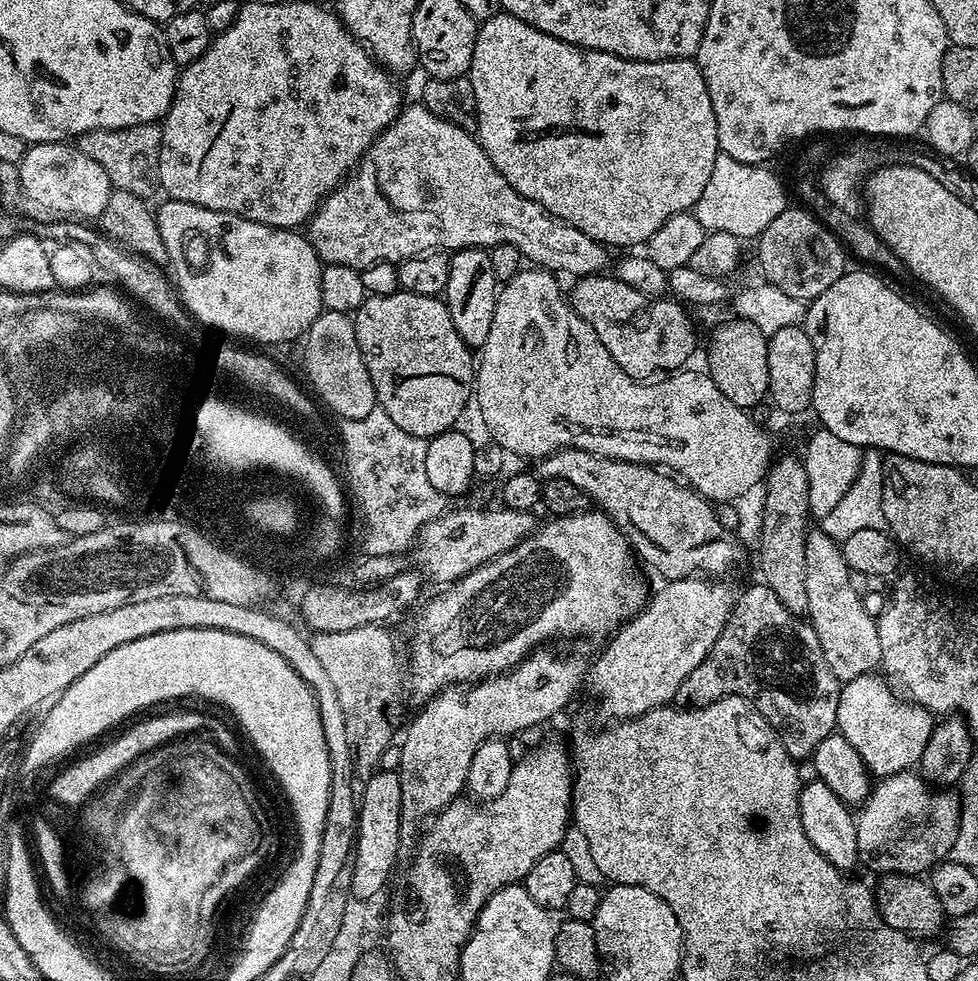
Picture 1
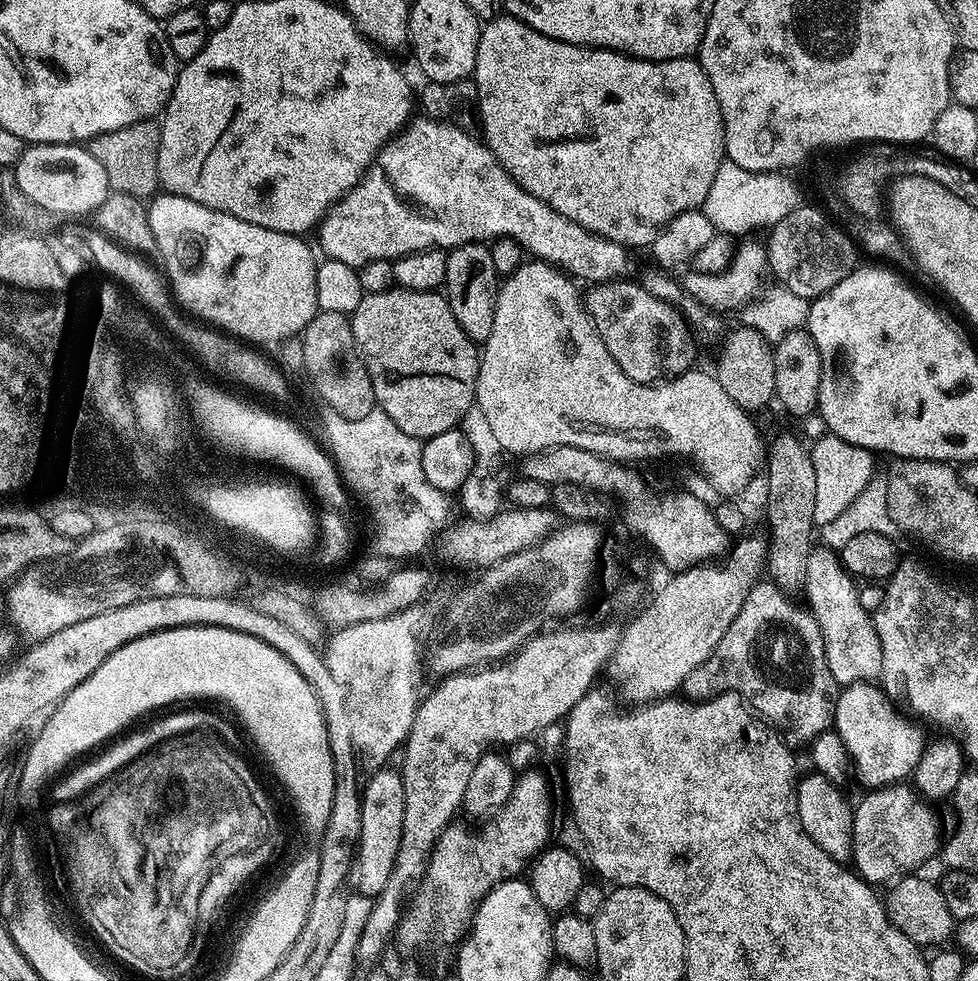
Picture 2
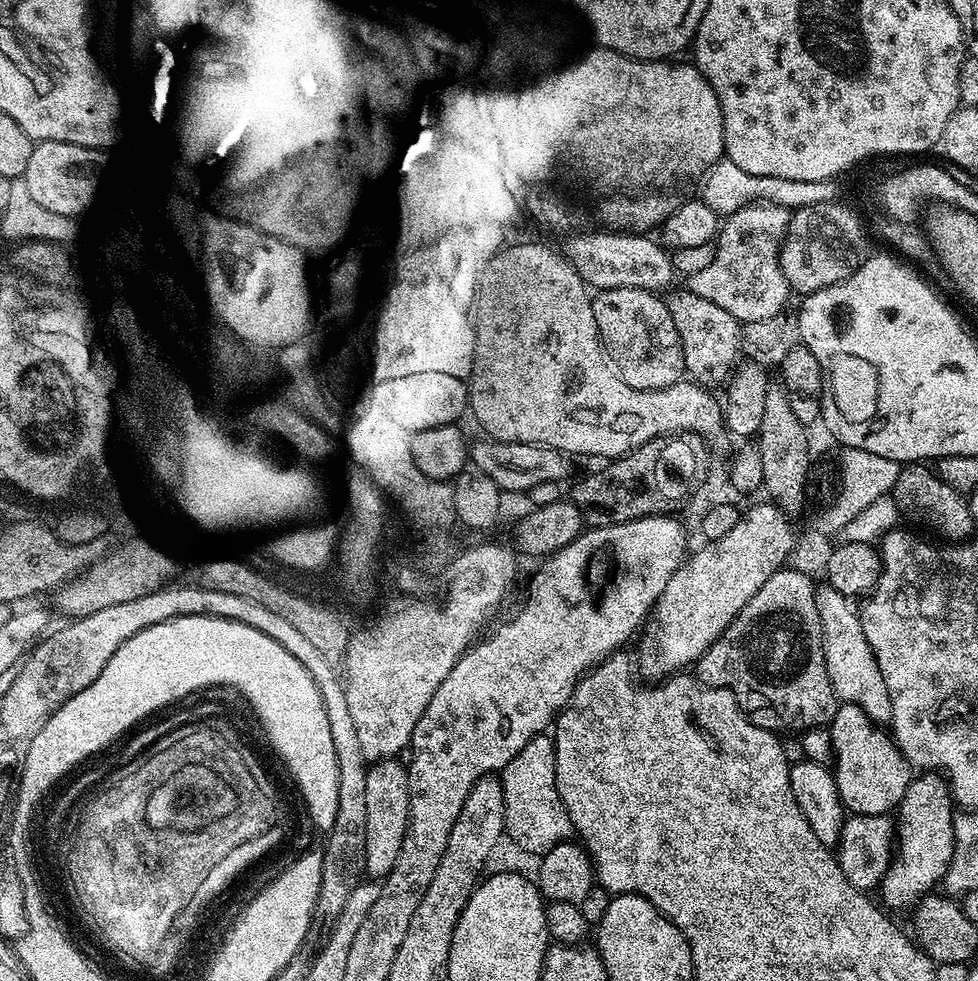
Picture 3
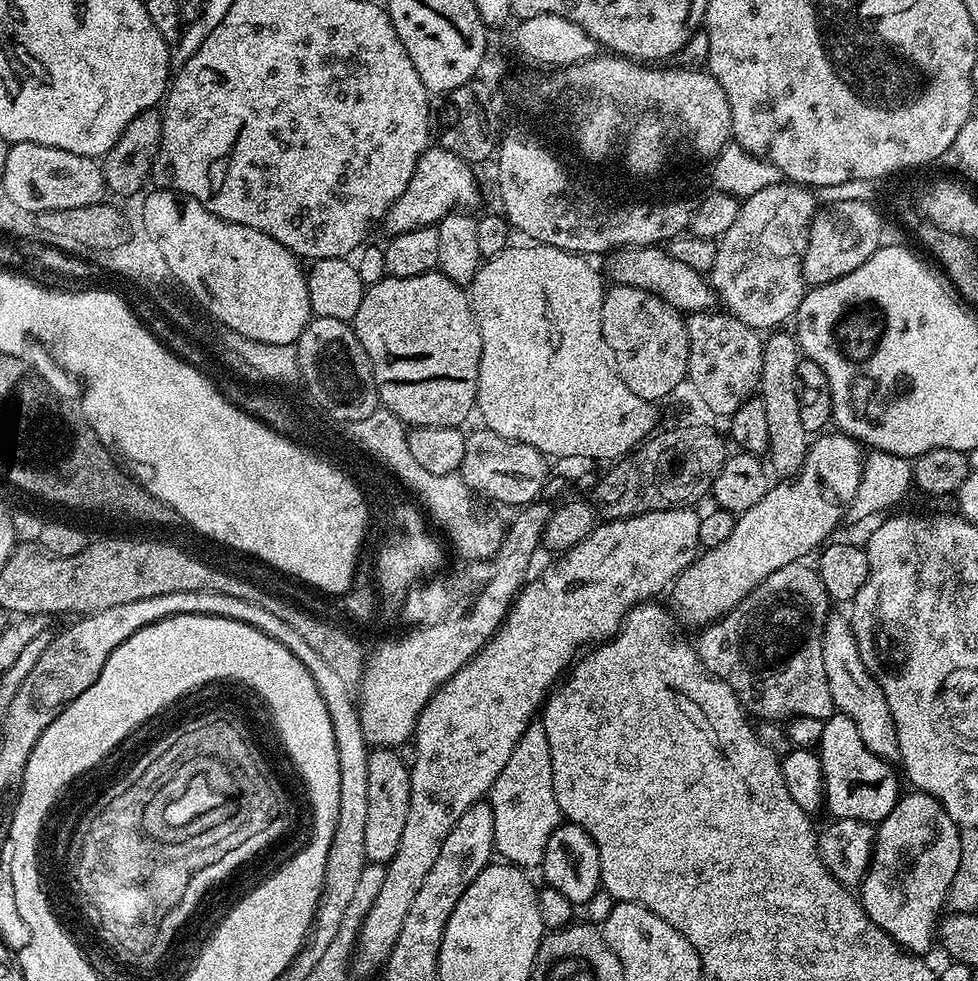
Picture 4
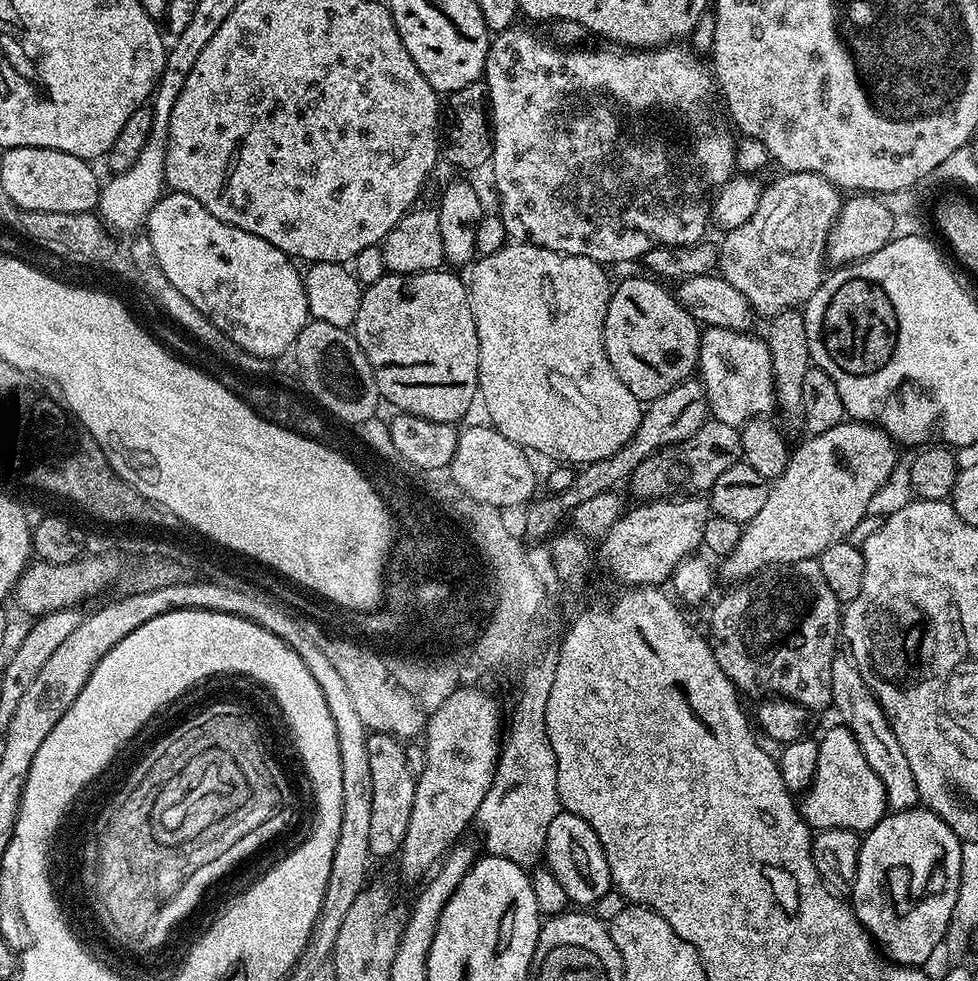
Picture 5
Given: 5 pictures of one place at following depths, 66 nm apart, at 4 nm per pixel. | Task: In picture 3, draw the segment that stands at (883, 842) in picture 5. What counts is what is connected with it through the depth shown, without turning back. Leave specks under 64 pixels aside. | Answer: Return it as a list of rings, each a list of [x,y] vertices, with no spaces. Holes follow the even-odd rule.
[[[928,770],[913,778],[910,786],[906,786],[906,794],[900,803],[898,815],[894,820],[894,851],[878,885],[878,893],[880,892],[881,896],[879,899],[885,909],[911,909],[917,901],[929,895],[935,889],[932,887],[935,884],[937,887],[943,881],[950,858],[954,854],[954,801],[952,791],[948,788],[948,781],[941,773]]]

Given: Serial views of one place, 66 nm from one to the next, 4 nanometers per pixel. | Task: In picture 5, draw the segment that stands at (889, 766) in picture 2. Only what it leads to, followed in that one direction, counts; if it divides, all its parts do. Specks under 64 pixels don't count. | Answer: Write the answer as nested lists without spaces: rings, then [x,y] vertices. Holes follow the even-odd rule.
[[[835,726],[824,737],[819,737],[818,743],[818,766],[814,770],[814,778],[807,792],[803,793],[798,807],[808,827],[813,830],[823,830],[825,828],[845,828],[857,834],[869,832],[878,821],[889,811],[886,802],[886,790],[882,786],[882,778],[870,770],[870,762],[862,754],[854,734],[843,726]]]

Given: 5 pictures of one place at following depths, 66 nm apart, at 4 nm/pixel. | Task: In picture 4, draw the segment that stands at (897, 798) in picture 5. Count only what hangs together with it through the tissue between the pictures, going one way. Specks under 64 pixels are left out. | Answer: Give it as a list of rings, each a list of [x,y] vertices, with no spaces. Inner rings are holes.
[[[829,615],[824,624],[822,662],[826,666],[826,682],[830,682],[833,709],[846,714],[855,722],[858,734],[862,734],[862,742],[866,742],[866,746],[874,755],[889,762],[899,761],[898,734],[894,718],[890,714],[890,706],[886,702],[886,694],[882,694],[872,672],[866,670],[862,654],[858,654],[858,642],[854,638],[852,622],[847,615]]]

